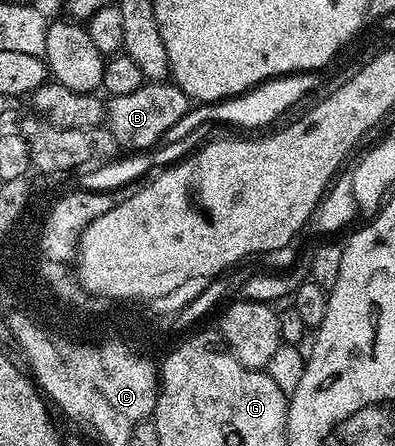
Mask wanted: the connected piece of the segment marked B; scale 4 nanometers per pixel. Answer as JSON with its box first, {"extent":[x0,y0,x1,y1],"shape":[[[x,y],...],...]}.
{"extent":[105,82,189,150],"shape":[[[144,82],[129,94],[111,96],[105,104],[105,124],[114,143],[124,144],[127,150],[151,150],[162,141],[163,135],[176,125],[189,109],[189,97],[173,82]]]}

